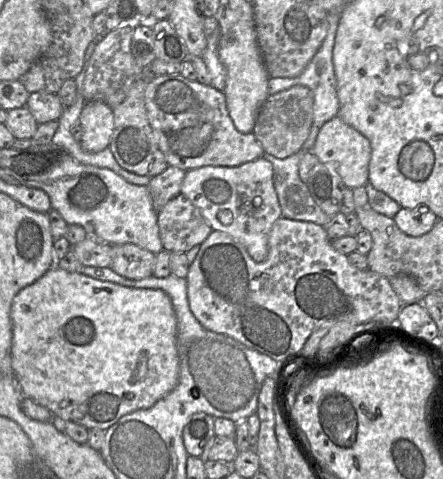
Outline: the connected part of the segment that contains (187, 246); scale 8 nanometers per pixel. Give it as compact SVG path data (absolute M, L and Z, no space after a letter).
M181 193L158 212L158 227L163 249L182 253L200 246L213 231L199 209Z

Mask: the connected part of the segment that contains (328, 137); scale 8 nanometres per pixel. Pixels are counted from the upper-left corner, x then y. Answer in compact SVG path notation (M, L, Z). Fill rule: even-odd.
M339 116L333 117L322 126L310 151L320 162L332 166L346 187L354 189L365 186L369 182L370 142L363 134L345 123Z

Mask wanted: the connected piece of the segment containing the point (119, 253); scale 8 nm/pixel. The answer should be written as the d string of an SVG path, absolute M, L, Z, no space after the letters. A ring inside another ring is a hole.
M135 244L113 245L110 268L117 274L133 280L153 275L156 255Z

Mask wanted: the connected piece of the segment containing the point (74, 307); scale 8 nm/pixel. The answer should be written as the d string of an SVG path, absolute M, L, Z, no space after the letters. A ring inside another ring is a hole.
M54 265L38 280L16 294L12 301L10 318L12 368L15 381L23 396L46 407L53 415L80 424L88 430L98 428L106 431L122 416L152 407L178 384L177 318L170 297L163 290L125 287L113 282L100 281L82 273L68 272ZM125 394L133 394L133 398L125 399Z

